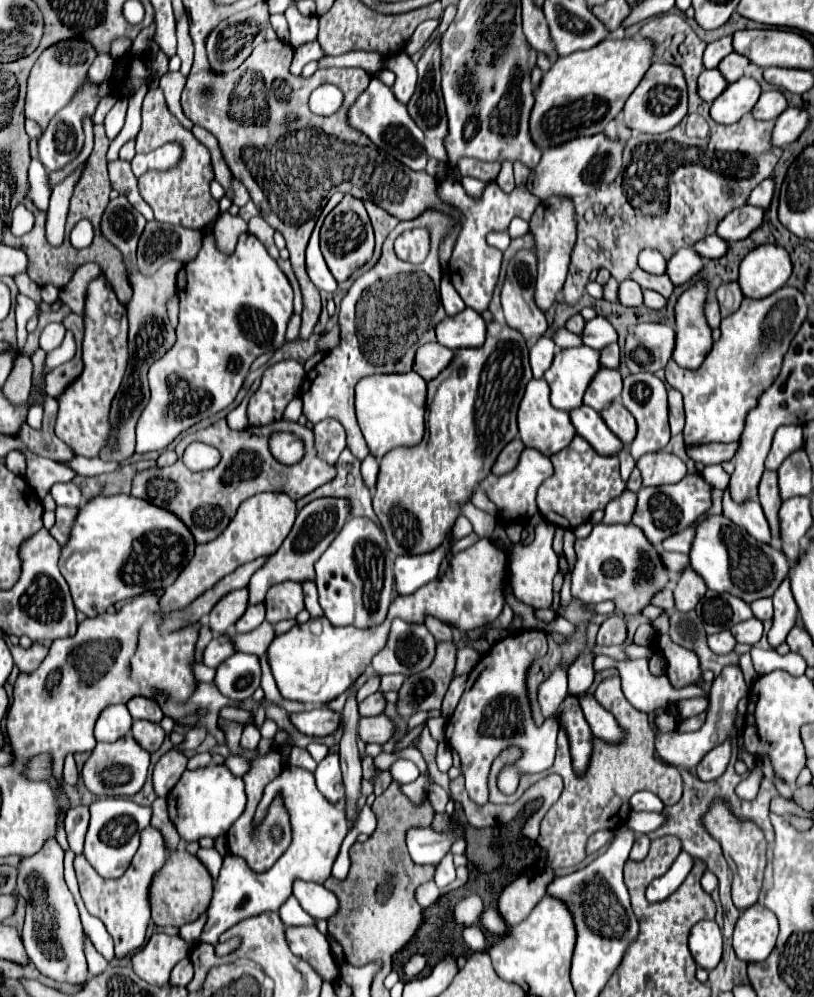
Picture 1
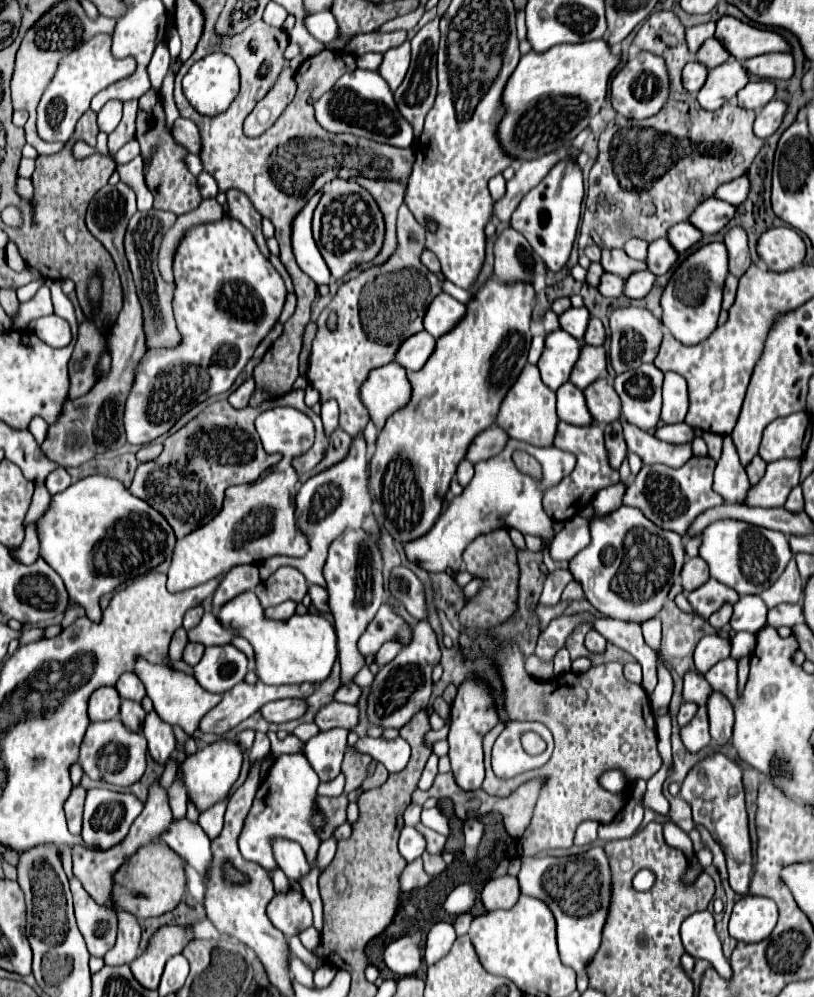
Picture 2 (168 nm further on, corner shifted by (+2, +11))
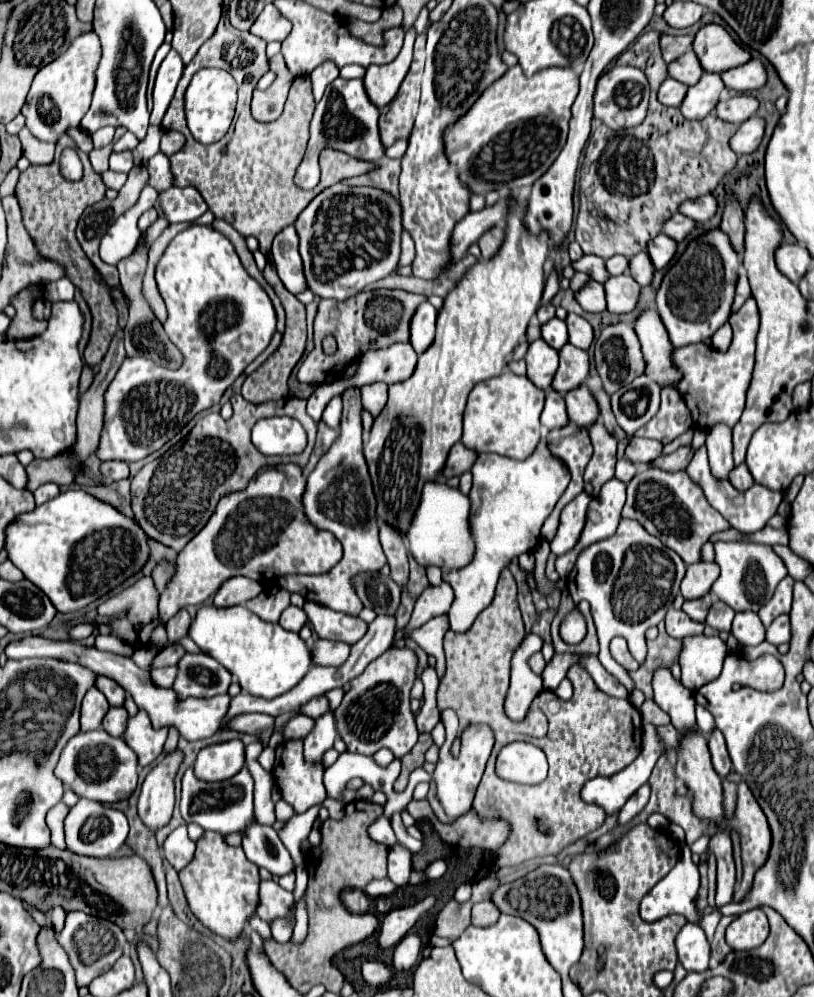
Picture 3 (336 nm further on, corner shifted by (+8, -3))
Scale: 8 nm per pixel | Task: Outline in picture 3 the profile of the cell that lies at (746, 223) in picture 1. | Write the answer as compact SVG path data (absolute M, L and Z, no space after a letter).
M676 212L674 216L670 216L670 218L666 220L666 224L664 224L664 234L670 236L672 240L680 242L680 240L684 240L684 238L694 230L694 226L696 226L696 222L692 222L690 218L686 218L686 216L682 216L682 214Z

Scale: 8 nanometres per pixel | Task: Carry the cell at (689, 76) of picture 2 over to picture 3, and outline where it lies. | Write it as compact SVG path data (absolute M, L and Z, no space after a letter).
M666 78L658 90L658 100L664 106L680 106L684 96L686 96L686 86L672 78Z

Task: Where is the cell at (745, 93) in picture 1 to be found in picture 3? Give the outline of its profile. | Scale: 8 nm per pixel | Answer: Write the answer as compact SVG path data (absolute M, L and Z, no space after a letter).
M704 74L694 86L688 88L680 112L688 120L702 120L718 104L718 96L724 90L720 74Z

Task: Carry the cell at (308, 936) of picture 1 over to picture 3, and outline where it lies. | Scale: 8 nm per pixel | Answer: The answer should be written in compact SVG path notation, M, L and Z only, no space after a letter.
M262 880L260 882L260 904L256 906L256 914L270 922L276 916L290 914L292 908L292 894L278 886L274 880Z

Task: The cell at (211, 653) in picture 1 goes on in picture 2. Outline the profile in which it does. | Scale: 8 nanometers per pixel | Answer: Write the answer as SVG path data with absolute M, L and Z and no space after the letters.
M190 642L184 650L184 662L188 662L190 666L196 666L200 660L202 660L202 654L204 654L204 646L198 644L198 642Z

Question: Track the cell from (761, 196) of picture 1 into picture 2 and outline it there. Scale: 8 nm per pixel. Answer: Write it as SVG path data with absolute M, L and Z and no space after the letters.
M740 176L740 178L720 186L720 190L716 190L714 196L720 198L720 200L730 202L734 206L740 206L746 200L748 192L750 192L750 178L748 176Z

